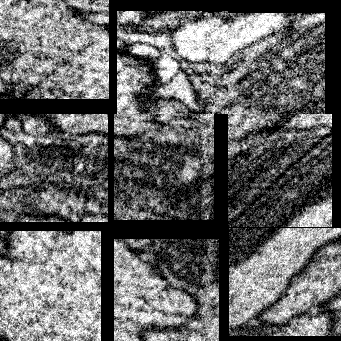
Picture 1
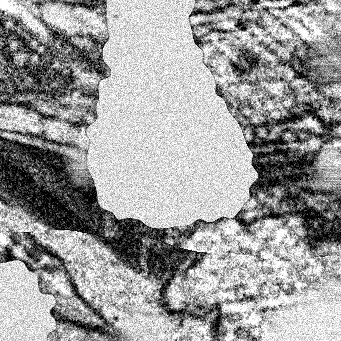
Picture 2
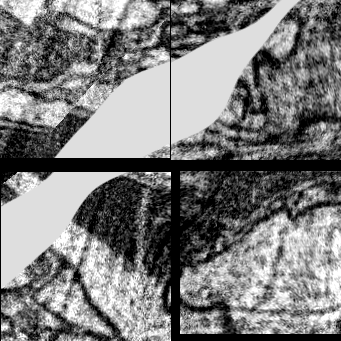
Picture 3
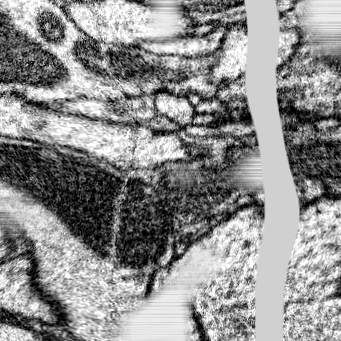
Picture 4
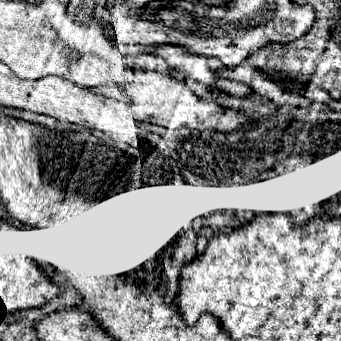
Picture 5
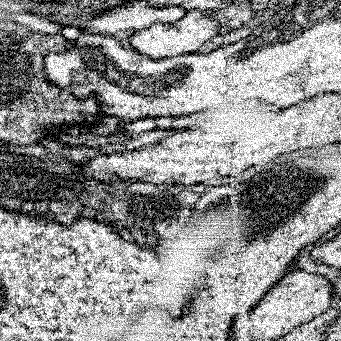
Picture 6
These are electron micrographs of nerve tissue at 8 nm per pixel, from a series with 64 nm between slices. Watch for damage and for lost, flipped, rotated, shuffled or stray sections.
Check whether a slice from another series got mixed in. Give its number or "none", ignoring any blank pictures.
none

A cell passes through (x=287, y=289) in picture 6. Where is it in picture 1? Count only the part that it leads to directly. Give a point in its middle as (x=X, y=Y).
(x=326, y=275)

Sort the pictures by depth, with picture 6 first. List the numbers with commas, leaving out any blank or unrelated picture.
6, 5, 4, 3, 2, 1

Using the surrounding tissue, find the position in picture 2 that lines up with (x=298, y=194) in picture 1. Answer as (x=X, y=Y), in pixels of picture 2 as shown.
(x=24, y=194)

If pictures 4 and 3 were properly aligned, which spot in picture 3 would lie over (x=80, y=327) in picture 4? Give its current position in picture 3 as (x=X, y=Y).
(x=131, y=337)

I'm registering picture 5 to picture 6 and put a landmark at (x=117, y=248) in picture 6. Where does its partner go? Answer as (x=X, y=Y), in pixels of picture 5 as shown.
(x=254, y=243)

